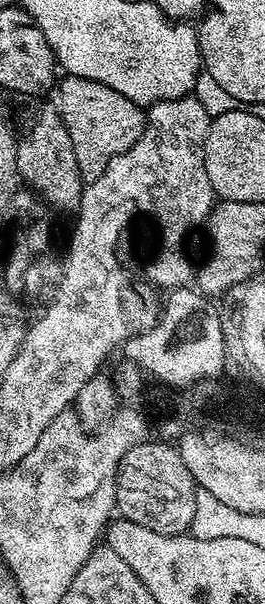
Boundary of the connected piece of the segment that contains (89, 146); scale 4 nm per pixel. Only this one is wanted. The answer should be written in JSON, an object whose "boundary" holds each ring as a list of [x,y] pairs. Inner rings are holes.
{"boundary":[[[66,75],[57,84],[56,106],[58,116],[68,129],[68,137],[72,137],[72,149],[76,149],[76,161],[80,165],[83,176],[93,177],[104,173],[104,169],[118,155],[122,155],[141,137],[146,128],[146,111],[137,103],[128,101],[124,93],[116,93],[116,89],[108,89],[100,81],[88,81],[84,77]]]}

